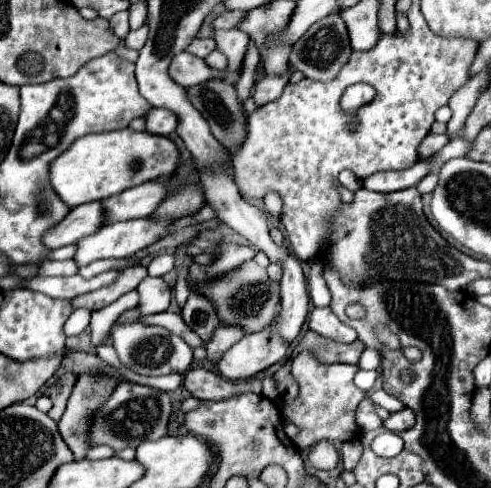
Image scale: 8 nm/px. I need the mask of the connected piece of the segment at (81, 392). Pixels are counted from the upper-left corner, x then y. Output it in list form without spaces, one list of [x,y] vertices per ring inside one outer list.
[[[103,372],[81,374],[75,382],[75,388],[67,400],[65,414],[59,420],[59,432],[65,444],[71,448],[75,460],[81,460],[89,448],[87,428],[91,412],[95,412],[101,406],[101,402],[109,398],[115,386],[117,380]]]

